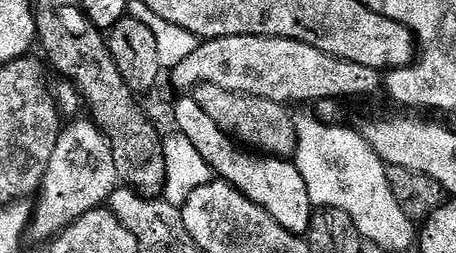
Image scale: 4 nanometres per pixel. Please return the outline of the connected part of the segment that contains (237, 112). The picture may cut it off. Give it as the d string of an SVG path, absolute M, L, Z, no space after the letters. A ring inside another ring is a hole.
M214 83L199 85L191 90L190 96L210 115L210 120L228 137L241 146L269 157L280 157L284 160L293 158L297 151L296 120L291 110L282 104L274 103L261 96L242 95L228 92Z

